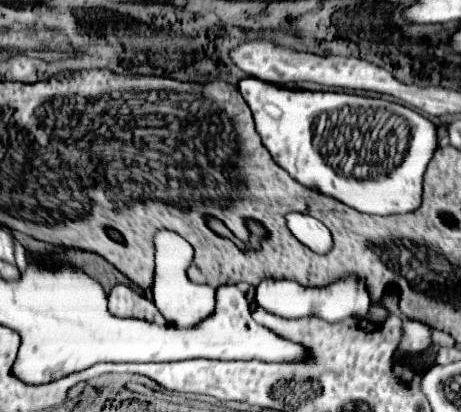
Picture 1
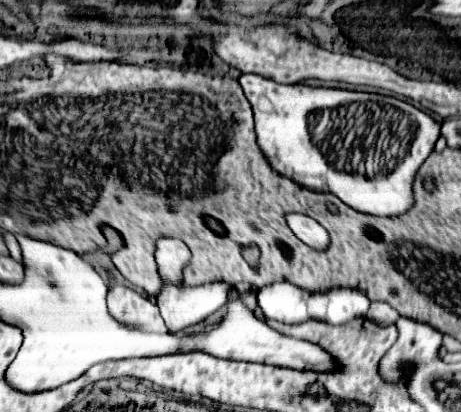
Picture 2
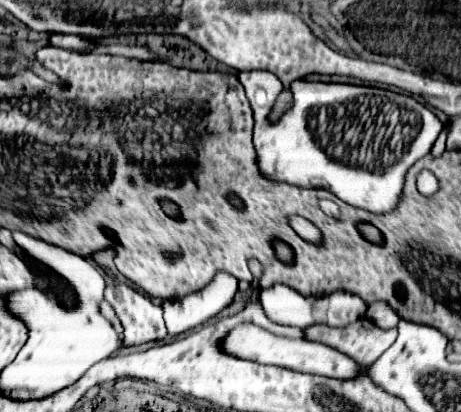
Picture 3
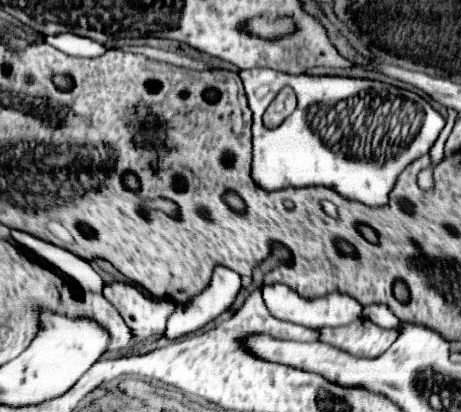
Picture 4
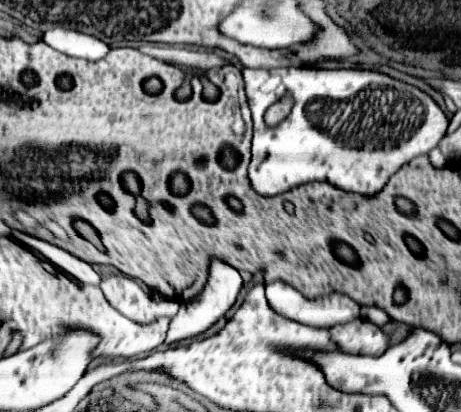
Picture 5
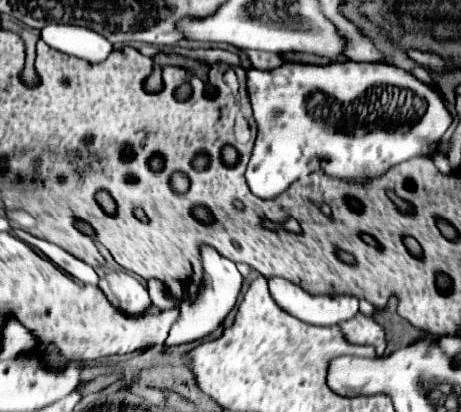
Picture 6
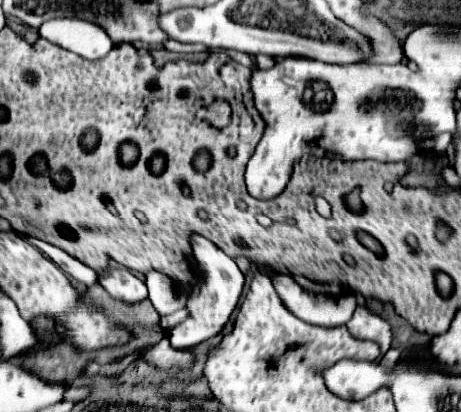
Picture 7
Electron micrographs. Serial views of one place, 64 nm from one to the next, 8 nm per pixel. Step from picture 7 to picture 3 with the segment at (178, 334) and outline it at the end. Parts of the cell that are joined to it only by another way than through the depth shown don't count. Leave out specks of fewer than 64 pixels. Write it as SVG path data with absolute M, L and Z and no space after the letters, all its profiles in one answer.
M220 272L206 288L180 300L182 308L176 308L174 300L164 302L164 320L168 336L178 336L186 330L192 330L220 313L233 302L238 283L232 275Z

